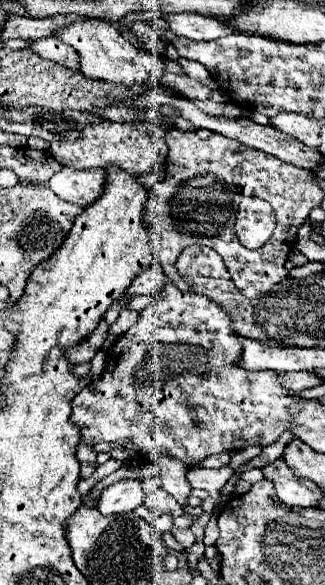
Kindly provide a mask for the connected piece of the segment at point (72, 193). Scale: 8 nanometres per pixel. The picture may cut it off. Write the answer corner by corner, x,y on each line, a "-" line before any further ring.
67,165
61,167
49,179
49,187
63,201
77,203
81,207
91,205
101,195
103,183
105,183
103,169
71,169

